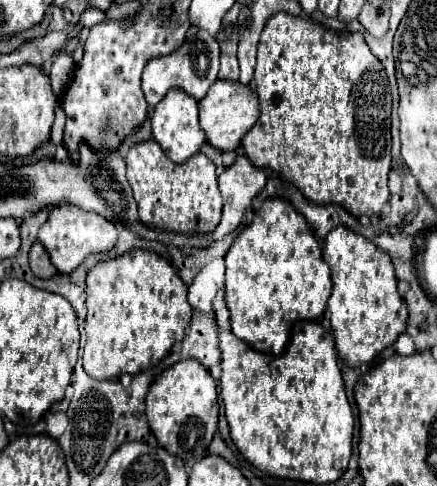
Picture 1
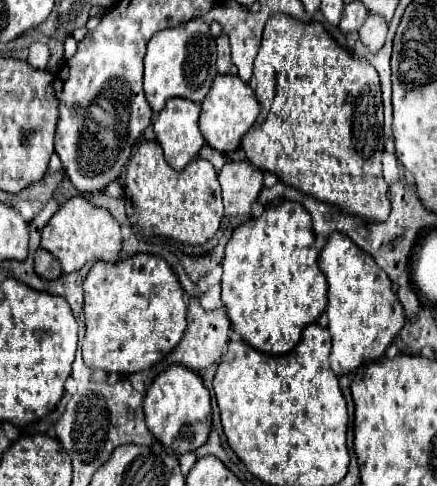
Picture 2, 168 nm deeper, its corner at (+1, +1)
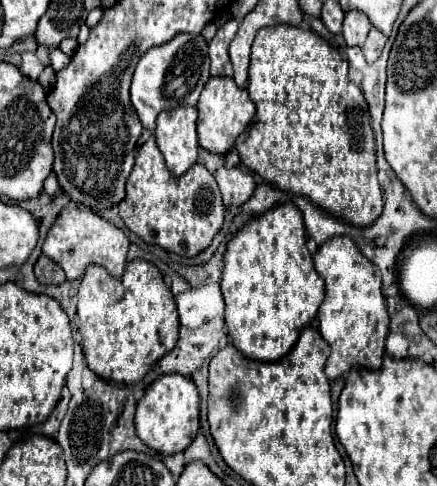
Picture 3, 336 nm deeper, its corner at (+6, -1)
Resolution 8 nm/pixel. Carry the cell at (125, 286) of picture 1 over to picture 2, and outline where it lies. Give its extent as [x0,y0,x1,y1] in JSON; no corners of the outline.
[84,252,186,374]

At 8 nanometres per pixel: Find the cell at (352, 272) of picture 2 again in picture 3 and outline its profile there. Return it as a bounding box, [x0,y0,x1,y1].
[313,236,389,380]

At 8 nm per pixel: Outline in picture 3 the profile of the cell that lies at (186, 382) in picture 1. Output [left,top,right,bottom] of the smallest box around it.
[135,374,199,456]

